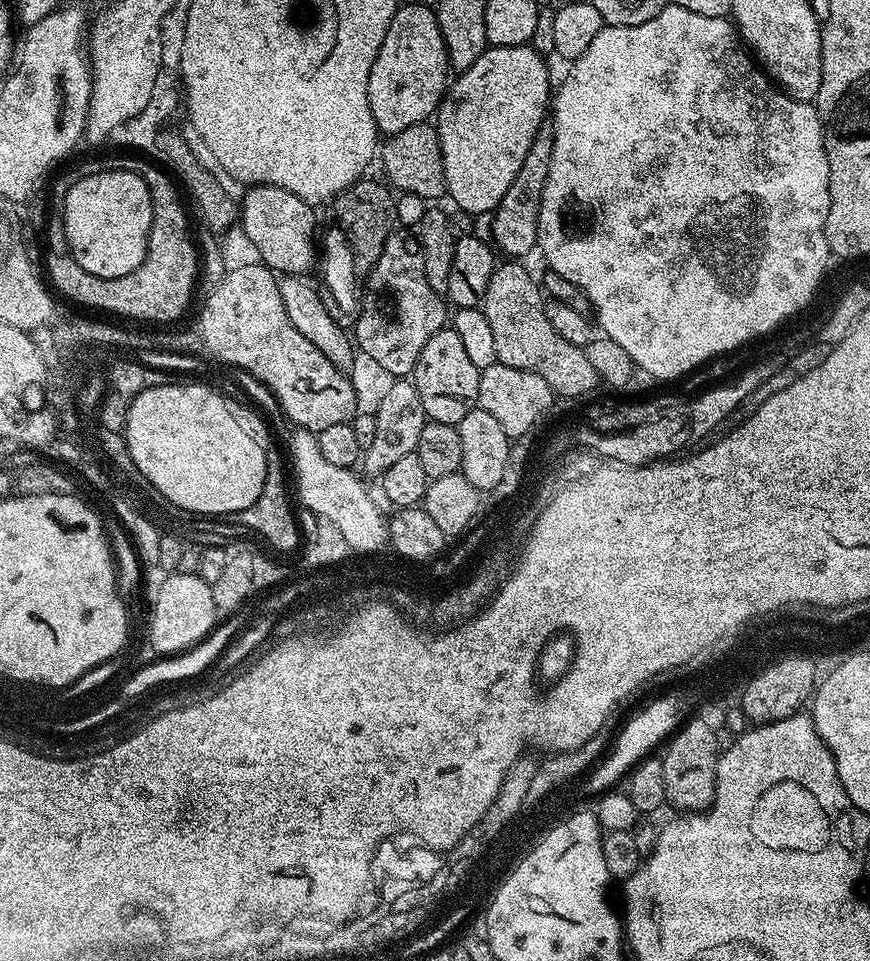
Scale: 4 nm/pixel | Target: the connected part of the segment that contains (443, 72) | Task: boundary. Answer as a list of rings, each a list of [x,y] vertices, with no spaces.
[[[401,3],[370,70],[368,105],[377,133],[390,137],[435,117],[449,80],[448,55],[435,11],[429,5]]]

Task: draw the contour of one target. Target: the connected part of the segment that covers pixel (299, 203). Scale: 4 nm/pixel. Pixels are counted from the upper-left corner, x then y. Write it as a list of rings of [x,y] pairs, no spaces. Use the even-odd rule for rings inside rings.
[[[257,184],[249,187],[248,192],[238,204],[238,224],[244,227],[244,236],[252,243],[259,259],[277,274],[308,274],[318,260],[318,224],[313,205],[307,204],[302,198],[290,194],[290,190],[282,190],[278,186]]]

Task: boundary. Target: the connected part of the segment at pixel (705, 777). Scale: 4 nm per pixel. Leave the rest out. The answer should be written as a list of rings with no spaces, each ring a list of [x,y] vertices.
[[[689,719],[667,741],[668,749],[662,753],[662,775],[666,781],[664,799],[669,805],[680,808],[681,813],[702,812],[712,805],[716,797],[716,762],[718,747],[714,745],[712,734],[704,724]]]

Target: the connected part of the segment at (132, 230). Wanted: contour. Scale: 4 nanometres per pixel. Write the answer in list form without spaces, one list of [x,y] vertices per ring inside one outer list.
[[[99,171],[67,185],[62,201],[64,229],[70,254],[82,270],[98,278],[122,278],[122,274],[138,270],[142,258],[146,258],[152,199],[146,182],[138,174]]]

